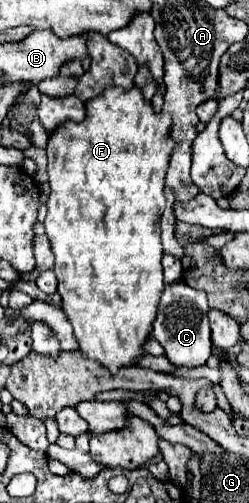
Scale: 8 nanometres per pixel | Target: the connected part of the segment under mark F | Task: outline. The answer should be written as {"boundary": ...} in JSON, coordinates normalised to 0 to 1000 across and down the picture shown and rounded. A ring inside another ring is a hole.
{"boundary":[[[434,173],[402,193],[378,193],[345,205],[345,237],[329,245],[273,241],[249,252],[233,252],[185,288],[193,304],[193,356],[209,384],[193,392],[193,427],[177,435],[185,471],[201,479],[209,503],[225,511],[217,519],[217,543],[233,555],[233,583],[249,590],[249,618],[273,630],[281,646],[297,650],[297,670],[321,686],[321,702],[345,706],[345,714],[378,714],[434,730],[442,742],[474,742],[490,730],[538,730],[554,726],[554,714],[578,706],[578,682],[610,666],[610,642],[627,634],[635,598],[659,575],[655,533],[643,515],[659,505],[643,483],[643,431],[659,419],[659,368],[667,368],[667,336],[675,336],[675,308],[691,300],[691,280],[675,272],[683,260],[683,237],[651,233],[643,225],[618,225],[610,209],[578,201],[554,173],[498,181],[482,173]]]}

